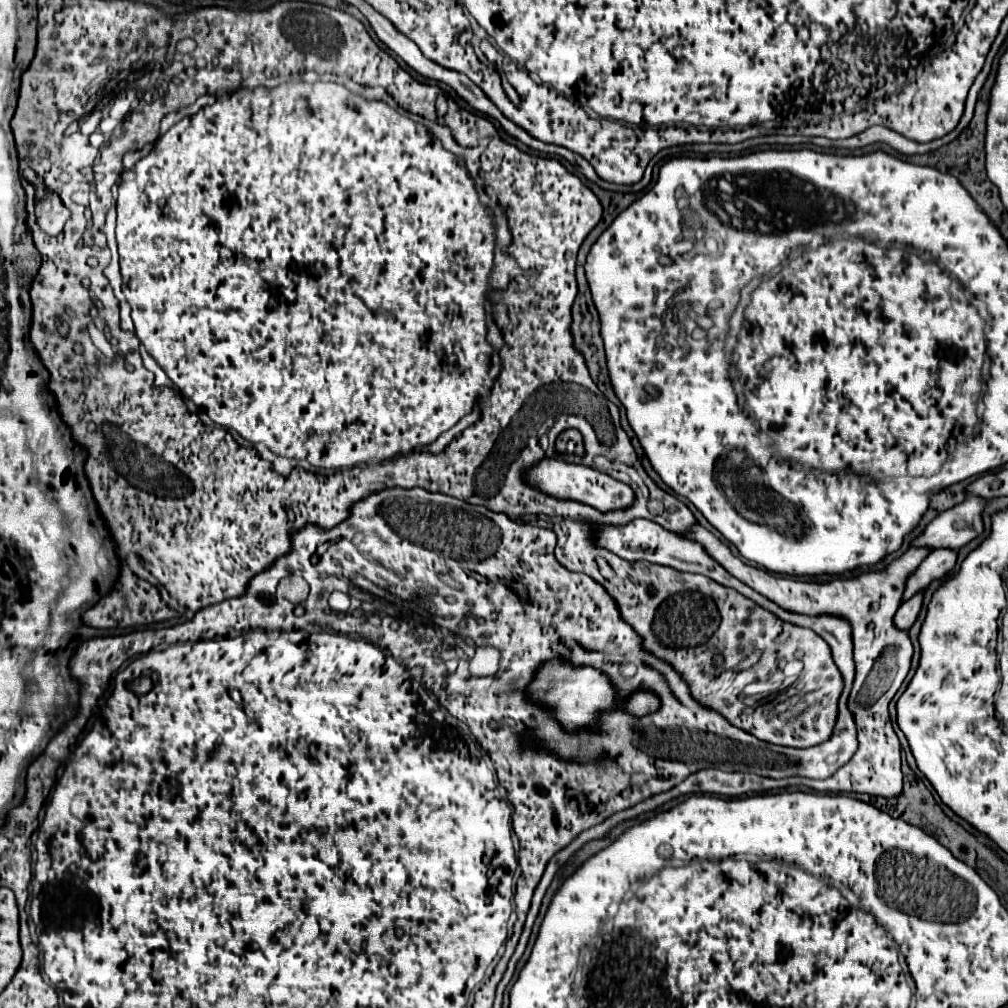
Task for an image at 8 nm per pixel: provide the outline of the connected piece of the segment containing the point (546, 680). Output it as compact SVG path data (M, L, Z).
M561 658L545 662L541 666L537 678L529 686L529 696L533 700L541 700L541 702L549 704L555 710L557 720L569 732L575 732L579 728L591 728L601 710L611 710L619 704L615 700L617 692L605 674L601 674L599 670L589 668L589 666L573 668L569 662L565 662Z

